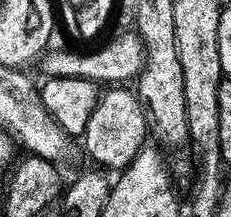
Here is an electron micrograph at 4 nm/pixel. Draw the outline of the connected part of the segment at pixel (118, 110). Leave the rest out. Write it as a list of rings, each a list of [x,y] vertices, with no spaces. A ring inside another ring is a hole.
[[[110,87],[99,96],[94,110],[86,124],[84,142],[86,153],[103,170],[118,169],[125,171],[136,159],[141,149],[147,148],[146,133],[148,137],[148,114],[138,99],[137,92],[130,93],[126,87]]]

